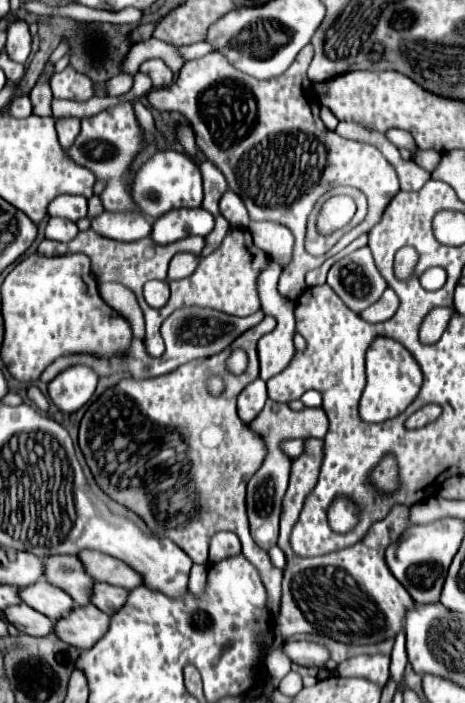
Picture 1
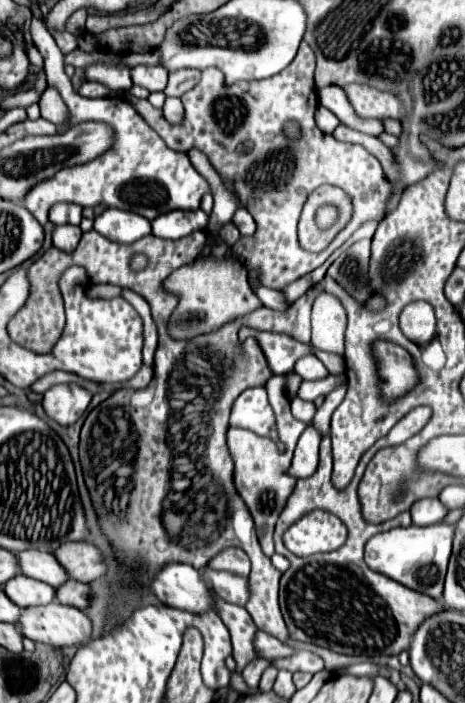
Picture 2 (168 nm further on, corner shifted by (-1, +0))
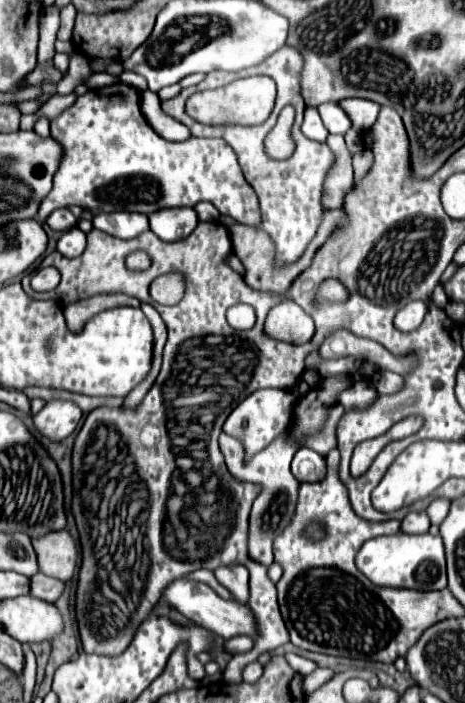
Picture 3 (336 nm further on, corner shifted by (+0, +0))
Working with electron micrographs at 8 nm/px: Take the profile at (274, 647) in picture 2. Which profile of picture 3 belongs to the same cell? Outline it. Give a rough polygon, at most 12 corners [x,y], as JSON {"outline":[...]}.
{"outline":[[235,636],[225,642],[231,654],[249,652],[253,648],[251,636]]}

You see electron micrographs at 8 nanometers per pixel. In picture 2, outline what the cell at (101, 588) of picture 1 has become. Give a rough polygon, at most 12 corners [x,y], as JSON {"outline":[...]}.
{"outline":[[66,580],[56,588],[60,604],[84,610],[90,588]]}

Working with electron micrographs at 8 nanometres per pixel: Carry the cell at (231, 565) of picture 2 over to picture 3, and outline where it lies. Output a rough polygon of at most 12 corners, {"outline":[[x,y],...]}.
{"outline":[[243,564],[219,566],[215,578],[241,604],[249,598]]}

